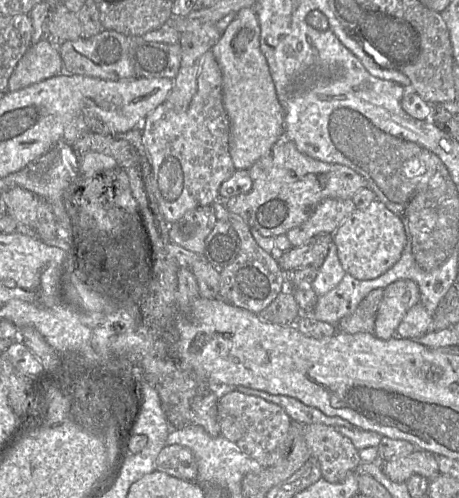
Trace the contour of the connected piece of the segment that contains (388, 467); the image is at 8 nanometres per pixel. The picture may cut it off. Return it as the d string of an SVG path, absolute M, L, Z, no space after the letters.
M415 449L396 460L381 462L385 475L393 482L406 482L412 475L419 474L428 480L440 475L438 457L428 451Z

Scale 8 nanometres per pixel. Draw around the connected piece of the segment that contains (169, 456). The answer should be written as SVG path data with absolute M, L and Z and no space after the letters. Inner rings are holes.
M166 445L156 459L156 469L173 477L196 481L198 467L191 449L181 445Z

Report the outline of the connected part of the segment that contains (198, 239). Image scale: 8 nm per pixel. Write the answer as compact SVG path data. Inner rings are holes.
M211 206L191 209L177 221L169 223L170 241L197 254L203 254L205 240L216 221Z

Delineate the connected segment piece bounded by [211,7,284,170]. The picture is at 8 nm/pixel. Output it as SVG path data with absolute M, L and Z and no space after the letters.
M254 8L238 11L211 52L222 73L223 104L230 120L229 152L237 170L248 170L284 133L284 110L260 48L260 24Z

